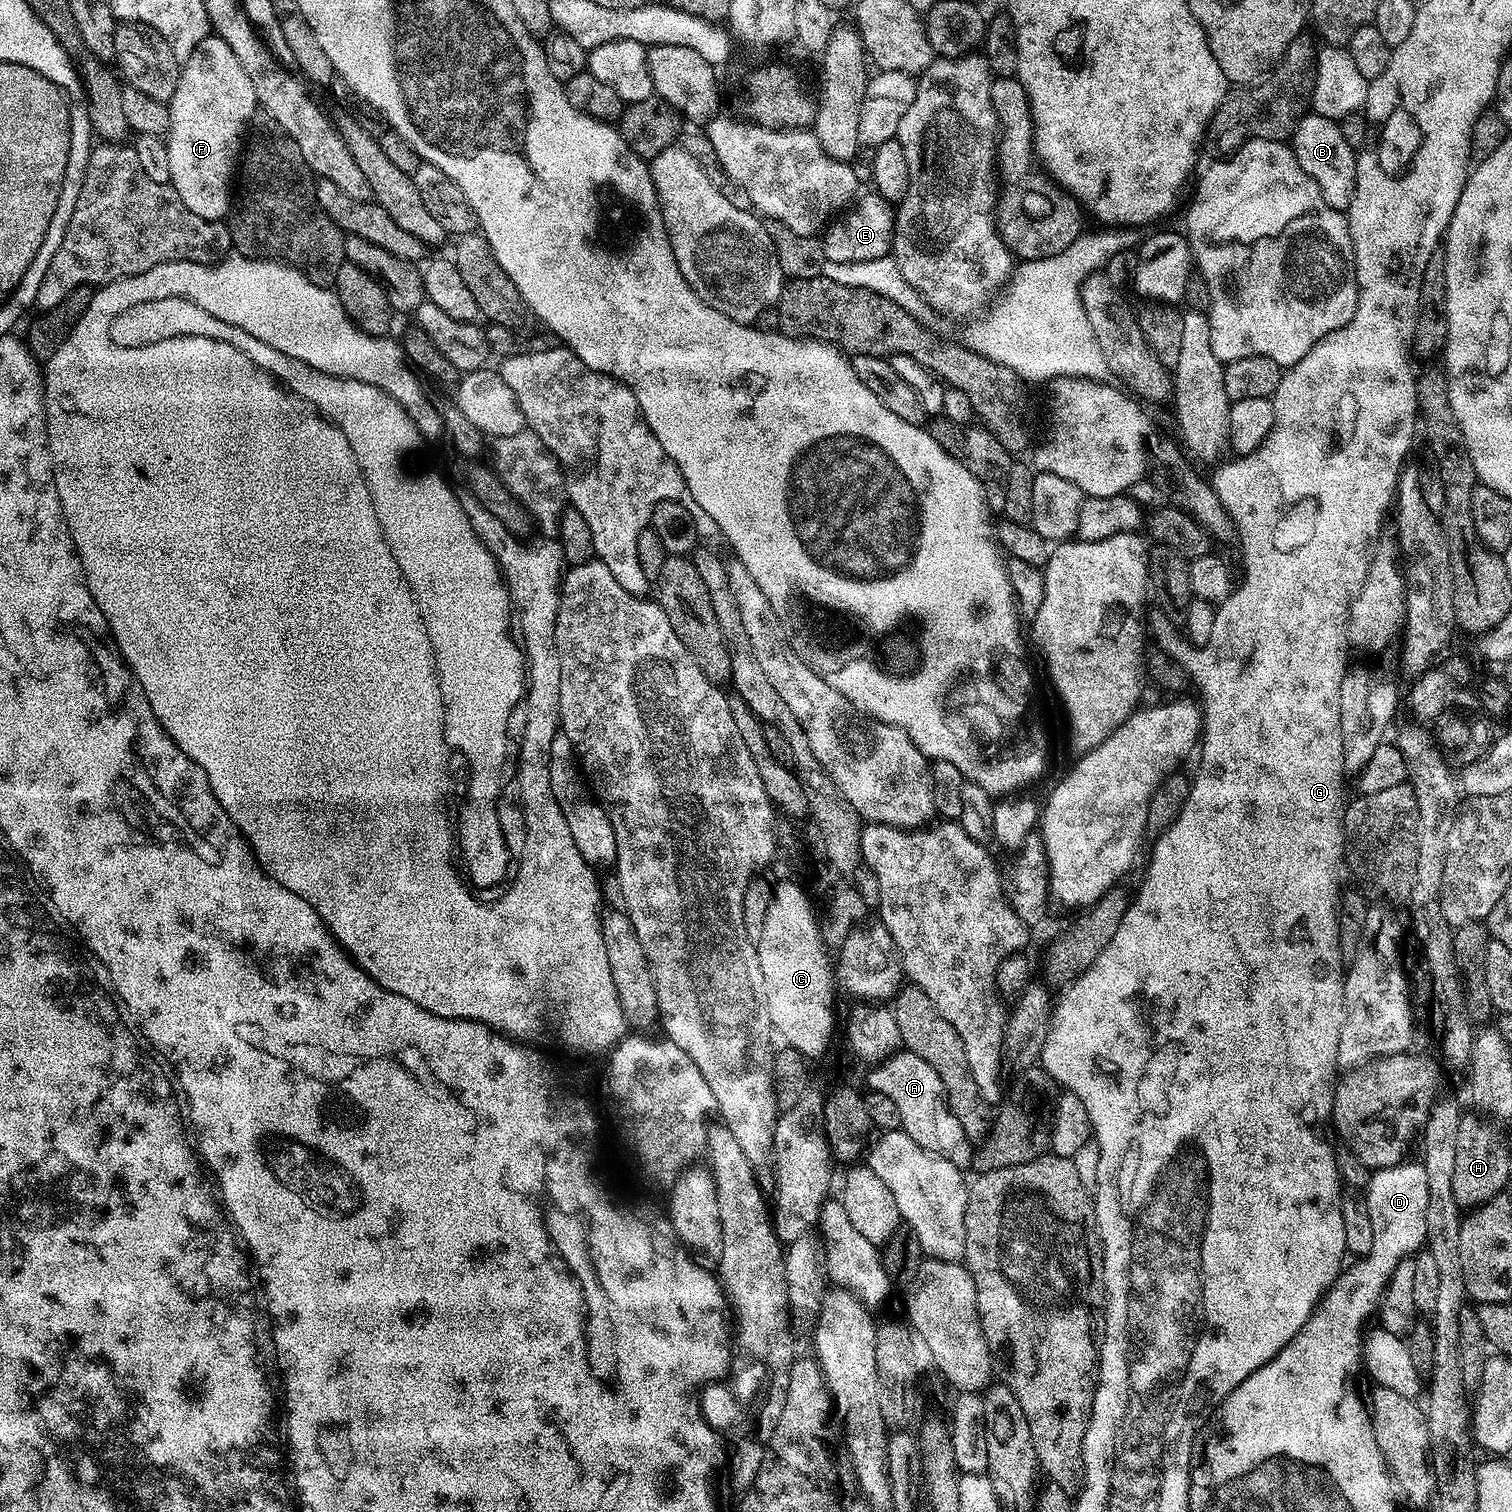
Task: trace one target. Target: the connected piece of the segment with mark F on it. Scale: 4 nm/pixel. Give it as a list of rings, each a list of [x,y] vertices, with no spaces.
[[[210,34],[205,40],[198,42],[194,54],[190,54],[190,58],[182,65],[178,90],[174,90],[174,98],[168,101],[167,106],[170,110],[170,130],[166,143],[170,154],[172,189],[198,218],[223,221],[230,211],[228,191],[231,188],[233,191],[234,188],[242,145],[245,143],[252,115],[258,110],[254,82],[250,82],[246,70],[242,70],[238,54],[234,54],[234,50],[226,46],[222,37]]]

